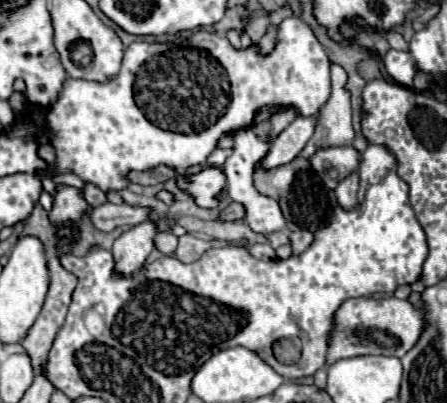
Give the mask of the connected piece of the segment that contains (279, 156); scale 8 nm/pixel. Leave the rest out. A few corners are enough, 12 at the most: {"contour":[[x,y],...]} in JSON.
{"contour":[[296,117],[256,167],[268,171],[296,159],[312,137],[314,117]]}

